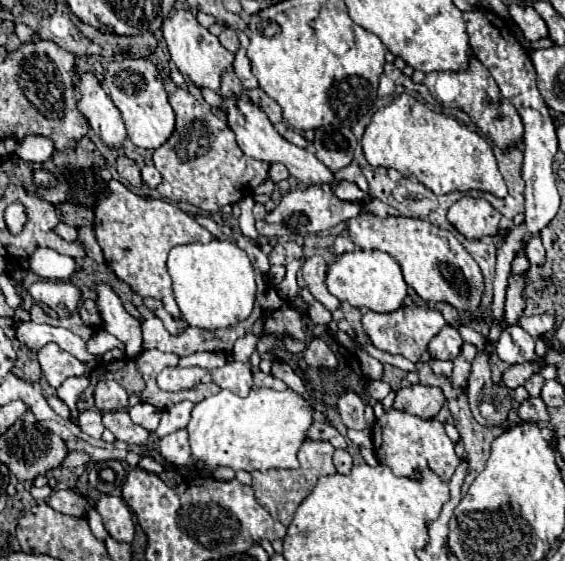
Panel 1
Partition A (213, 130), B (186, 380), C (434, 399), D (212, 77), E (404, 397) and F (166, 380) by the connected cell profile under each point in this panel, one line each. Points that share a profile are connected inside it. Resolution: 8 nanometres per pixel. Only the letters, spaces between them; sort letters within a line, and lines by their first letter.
A
B F
C E
D

